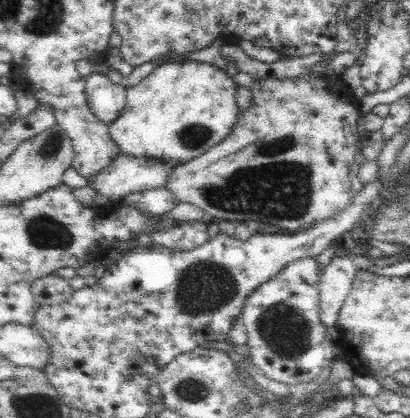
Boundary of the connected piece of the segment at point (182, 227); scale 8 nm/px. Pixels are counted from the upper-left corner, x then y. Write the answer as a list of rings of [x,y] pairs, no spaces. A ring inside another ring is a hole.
[[[208,219],[180,222],[152,233],[152,244],[177,251],[190,251],[208,241]]]

